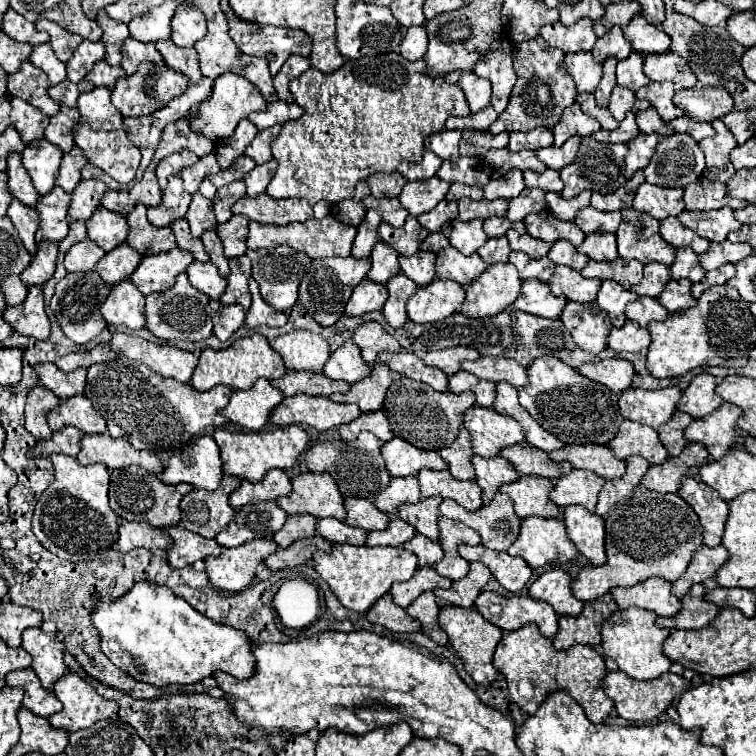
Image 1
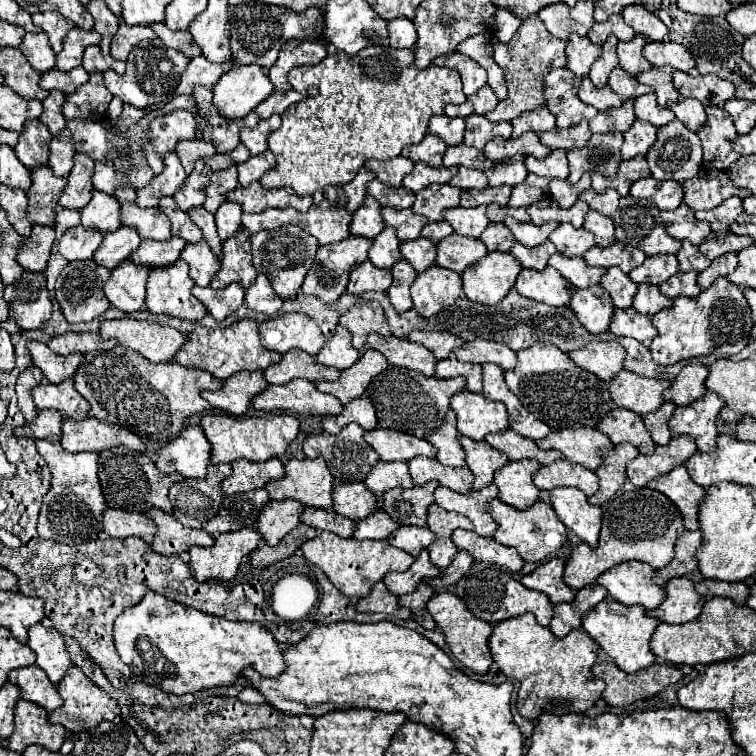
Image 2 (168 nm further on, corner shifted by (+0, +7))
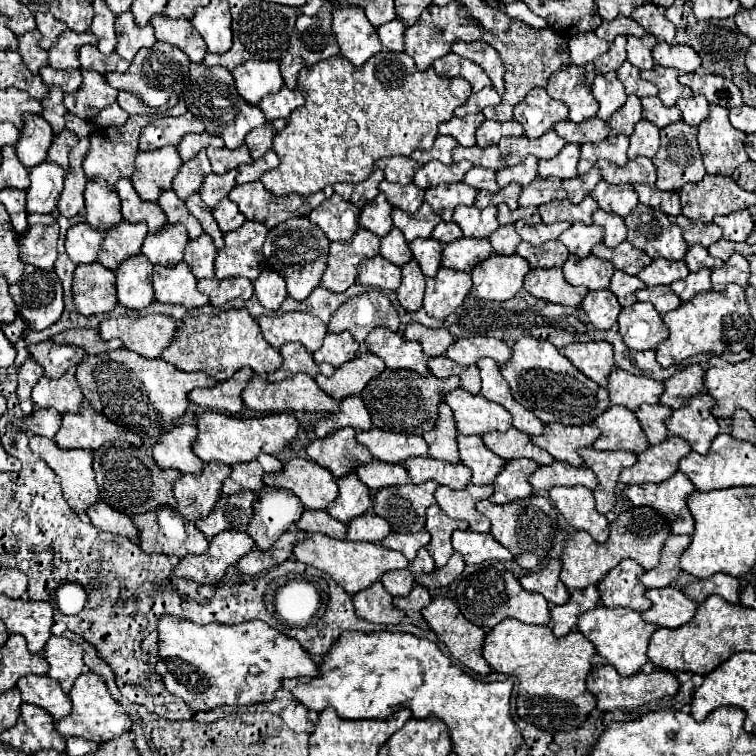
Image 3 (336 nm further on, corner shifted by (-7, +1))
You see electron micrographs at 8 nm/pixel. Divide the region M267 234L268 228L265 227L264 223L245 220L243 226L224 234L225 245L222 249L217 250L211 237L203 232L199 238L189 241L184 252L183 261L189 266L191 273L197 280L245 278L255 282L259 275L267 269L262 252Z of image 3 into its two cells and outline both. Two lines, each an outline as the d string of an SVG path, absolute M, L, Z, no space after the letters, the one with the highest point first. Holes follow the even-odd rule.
M245 220L243 226L224 234L225 245L217 250L216 279L245 278L255 282L266 271L262 252L268 228L260 221Z
M203 232L199 238L189 241L183 261L189 266L197 280L212 279L215 278L214 262L216 258L217 247L212 243L211 237Z

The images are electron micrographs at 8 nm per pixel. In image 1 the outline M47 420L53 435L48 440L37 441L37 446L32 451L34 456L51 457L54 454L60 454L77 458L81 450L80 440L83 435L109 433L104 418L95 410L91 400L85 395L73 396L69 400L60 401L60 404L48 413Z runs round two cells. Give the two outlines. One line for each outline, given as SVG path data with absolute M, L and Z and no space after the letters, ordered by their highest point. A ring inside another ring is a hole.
M85 395L60 401L60 404L48 413L47 420L53 432L72 426L81 430L83 435L109 433L104 418Z
M67 426L63 429L53 432L48 440L37 441L32 454L34 456L51 457L54 454L70 456L77 458L81 450L81 437L83 433L78 428Z

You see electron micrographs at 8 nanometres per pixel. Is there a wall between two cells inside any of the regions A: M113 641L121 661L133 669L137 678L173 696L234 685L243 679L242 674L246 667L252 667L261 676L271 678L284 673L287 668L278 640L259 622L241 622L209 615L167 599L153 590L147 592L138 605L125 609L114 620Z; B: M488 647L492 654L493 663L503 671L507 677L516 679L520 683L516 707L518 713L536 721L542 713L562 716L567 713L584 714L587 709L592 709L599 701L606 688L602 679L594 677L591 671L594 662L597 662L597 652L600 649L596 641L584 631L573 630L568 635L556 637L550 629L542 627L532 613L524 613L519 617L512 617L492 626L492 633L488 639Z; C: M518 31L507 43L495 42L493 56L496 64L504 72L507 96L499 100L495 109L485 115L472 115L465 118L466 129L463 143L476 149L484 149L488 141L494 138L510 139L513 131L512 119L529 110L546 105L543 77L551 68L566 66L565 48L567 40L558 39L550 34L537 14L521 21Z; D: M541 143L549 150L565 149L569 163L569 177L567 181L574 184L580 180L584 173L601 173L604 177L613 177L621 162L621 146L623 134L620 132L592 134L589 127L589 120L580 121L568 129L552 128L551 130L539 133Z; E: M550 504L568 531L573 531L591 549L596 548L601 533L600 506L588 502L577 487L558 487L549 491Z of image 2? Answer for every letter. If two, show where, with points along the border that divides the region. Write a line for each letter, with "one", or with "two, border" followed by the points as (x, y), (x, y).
A: one
B: one
C: two, border (484, 116), (494, 121), (511, 121)
D: two, border (593, 134), (582, 146), (566, 151)
E: one

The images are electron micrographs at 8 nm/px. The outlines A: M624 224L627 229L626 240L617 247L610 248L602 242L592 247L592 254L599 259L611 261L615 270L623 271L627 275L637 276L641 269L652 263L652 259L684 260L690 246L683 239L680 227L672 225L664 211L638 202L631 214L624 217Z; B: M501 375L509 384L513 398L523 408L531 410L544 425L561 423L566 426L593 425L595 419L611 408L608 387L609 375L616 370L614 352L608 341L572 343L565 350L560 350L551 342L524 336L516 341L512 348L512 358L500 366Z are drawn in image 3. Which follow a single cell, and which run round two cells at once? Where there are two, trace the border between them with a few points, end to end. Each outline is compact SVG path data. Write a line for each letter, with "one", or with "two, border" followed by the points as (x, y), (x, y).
A: two, border (625, 240), (642, 250), (651, 259)
B: two, border (561, 351), (588, 378), (605, 387)

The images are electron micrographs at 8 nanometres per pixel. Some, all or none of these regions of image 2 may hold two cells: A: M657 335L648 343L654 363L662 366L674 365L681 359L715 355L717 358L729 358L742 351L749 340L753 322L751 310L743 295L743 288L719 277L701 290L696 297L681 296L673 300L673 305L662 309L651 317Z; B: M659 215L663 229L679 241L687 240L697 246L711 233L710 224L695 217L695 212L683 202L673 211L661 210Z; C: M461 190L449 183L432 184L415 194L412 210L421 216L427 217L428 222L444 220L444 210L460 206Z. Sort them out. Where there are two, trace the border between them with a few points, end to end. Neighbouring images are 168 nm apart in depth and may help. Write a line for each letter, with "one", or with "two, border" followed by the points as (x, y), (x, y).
A: one
B: one
C: one

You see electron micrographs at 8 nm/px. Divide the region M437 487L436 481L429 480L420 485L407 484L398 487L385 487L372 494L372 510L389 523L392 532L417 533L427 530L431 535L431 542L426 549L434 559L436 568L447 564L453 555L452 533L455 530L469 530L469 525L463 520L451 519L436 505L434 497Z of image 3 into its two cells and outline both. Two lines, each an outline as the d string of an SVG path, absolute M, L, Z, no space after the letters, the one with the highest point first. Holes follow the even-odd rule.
M436 481L420 485L385 487L372 494L372 510L389 523L392 532L417 533L425 530L426 511L436 505Z
M433 505L426 511L425 530L431 535L431 542L426 549L434 559L436 568L447 564L453 555L452 533L455 530L469 530L463 520L451 519L439 505Z

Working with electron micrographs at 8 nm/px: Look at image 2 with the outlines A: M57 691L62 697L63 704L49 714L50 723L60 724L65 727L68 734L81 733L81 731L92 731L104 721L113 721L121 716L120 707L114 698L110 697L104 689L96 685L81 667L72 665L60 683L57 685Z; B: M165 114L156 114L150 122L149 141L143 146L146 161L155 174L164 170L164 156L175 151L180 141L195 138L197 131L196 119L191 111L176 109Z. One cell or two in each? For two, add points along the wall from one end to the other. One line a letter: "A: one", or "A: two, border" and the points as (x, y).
A: one
B: one

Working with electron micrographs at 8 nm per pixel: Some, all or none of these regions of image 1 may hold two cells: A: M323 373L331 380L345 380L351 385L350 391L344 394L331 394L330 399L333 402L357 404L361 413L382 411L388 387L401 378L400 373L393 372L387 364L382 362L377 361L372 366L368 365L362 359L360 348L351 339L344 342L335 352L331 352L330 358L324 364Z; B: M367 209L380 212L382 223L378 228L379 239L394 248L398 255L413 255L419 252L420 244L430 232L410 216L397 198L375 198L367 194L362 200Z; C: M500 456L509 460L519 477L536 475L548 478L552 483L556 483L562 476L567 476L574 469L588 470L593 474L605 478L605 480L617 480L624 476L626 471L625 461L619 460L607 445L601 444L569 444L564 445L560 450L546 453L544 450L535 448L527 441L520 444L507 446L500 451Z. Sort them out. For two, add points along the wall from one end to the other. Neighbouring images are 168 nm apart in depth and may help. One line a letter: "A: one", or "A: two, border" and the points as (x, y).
A: two, border (372, 366), (370, 372), (363, 379), (350, 384)
B: two, border (408, 214), (404, 223), (399, 227), (382, 221)
C: two, border (549, 453), (548, 455), (553, 461), (566, 460), (574, 468)

